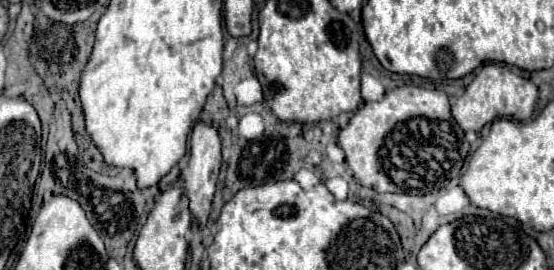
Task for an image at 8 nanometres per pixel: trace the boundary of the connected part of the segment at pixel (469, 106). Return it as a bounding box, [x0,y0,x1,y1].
[452,64,538,132]

